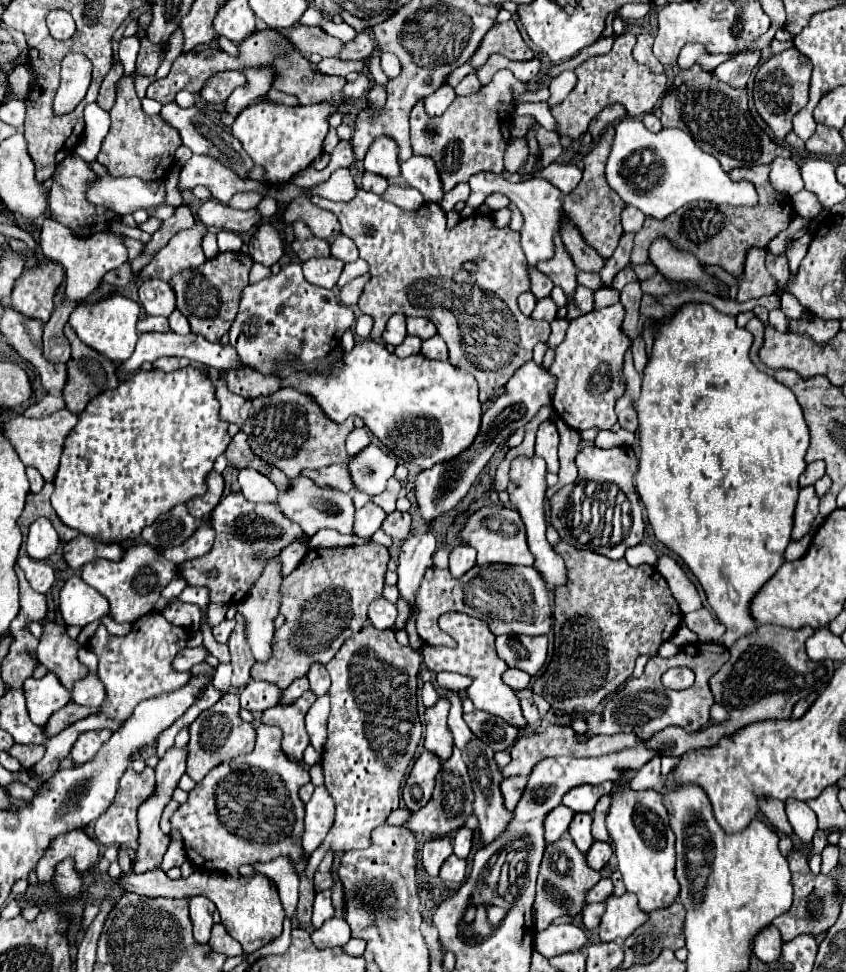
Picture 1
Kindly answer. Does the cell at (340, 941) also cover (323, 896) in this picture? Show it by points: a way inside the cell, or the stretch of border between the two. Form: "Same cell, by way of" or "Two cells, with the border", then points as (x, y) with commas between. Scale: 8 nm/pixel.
Two cells, with the border (316, 929), (319, 929), (327, 920), (330, 920), (332, 919), (332, 917), (335, 916)

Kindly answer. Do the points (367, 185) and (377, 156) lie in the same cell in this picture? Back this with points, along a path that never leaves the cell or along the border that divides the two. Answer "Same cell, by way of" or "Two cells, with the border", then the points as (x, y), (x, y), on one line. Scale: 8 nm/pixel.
Two cells, with the border (365, 172), (381, 175), (382, 177), (385, 177), (387, 180), (391, 182)

